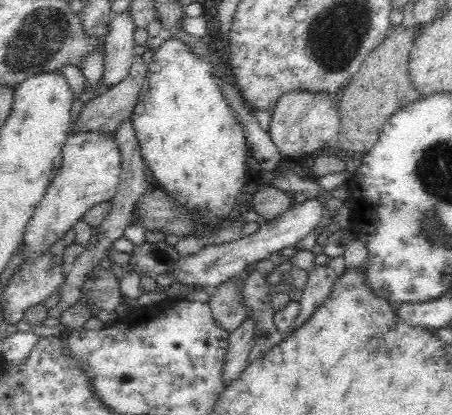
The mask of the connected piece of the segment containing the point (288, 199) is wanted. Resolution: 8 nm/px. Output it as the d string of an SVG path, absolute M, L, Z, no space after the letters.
M262 186L252 195L250 205L260 216L272 220L272 218L282 214L284 210L288 210L293 202L293 194L273 186Z

